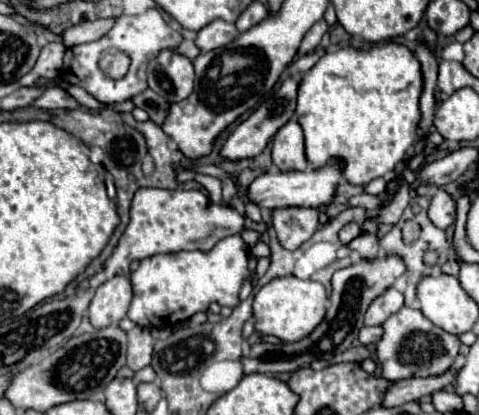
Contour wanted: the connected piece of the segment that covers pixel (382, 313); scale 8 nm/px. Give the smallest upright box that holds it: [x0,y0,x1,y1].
[365,288,403,326]

